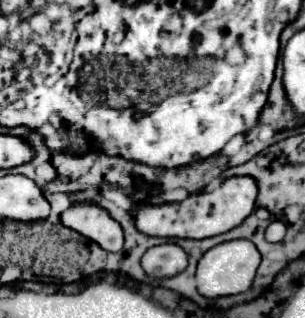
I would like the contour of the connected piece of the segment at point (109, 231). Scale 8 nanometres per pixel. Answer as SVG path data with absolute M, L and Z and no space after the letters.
M76 204L60 214L60 220L68 228L80 230L82 236L100 244L108 252L118 252L124 246L122 226L110 218L110 214L98 204Z

